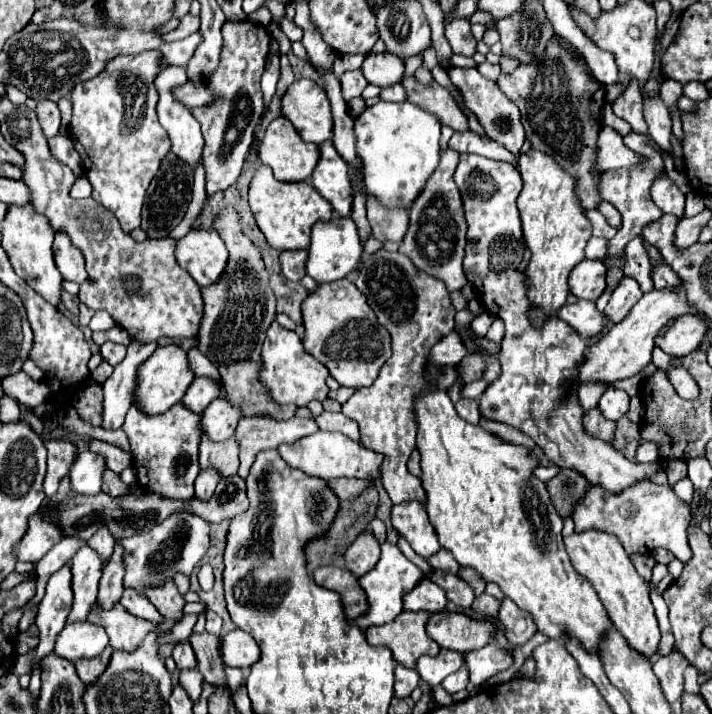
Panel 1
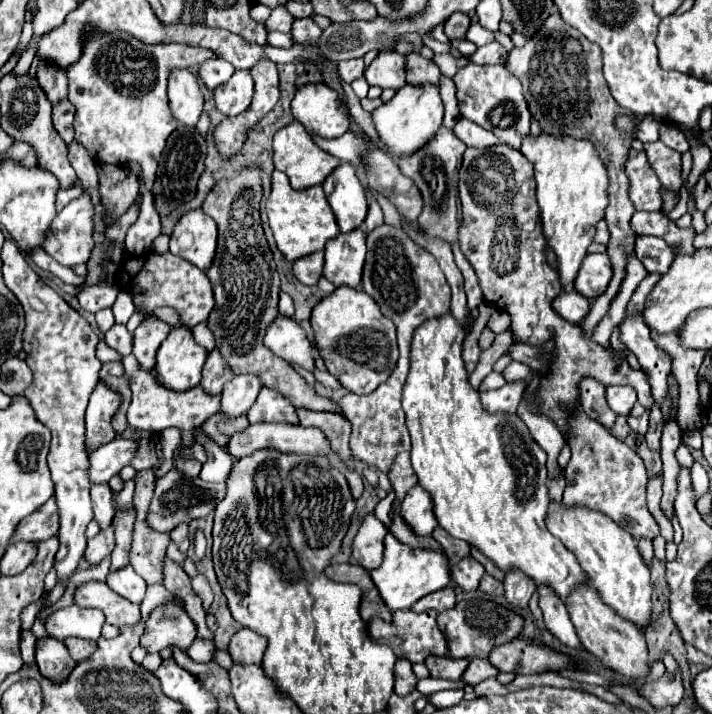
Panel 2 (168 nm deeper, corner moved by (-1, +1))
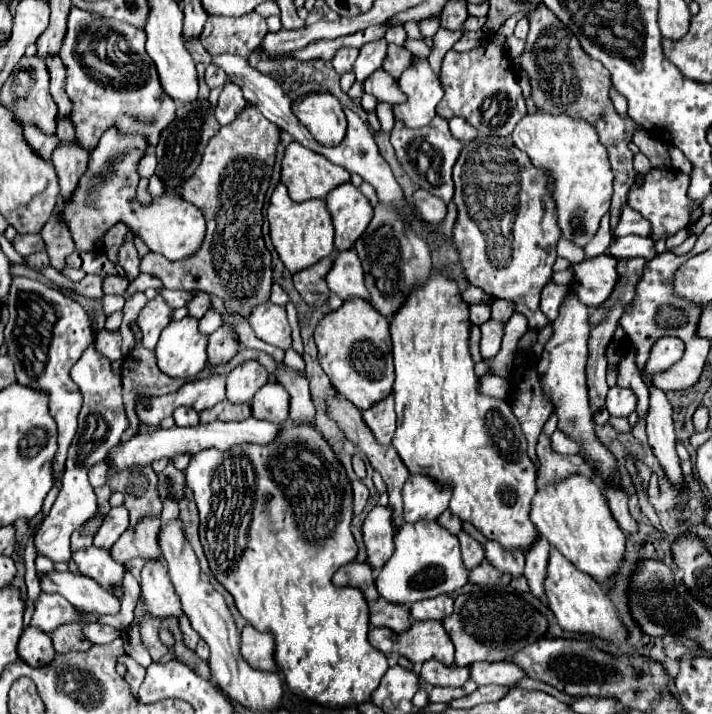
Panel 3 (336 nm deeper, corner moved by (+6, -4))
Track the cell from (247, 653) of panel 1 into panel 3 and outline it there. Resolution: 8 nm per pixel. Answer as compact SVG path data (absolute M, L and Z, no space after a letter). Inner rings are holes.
M247 625L241 637L241 655L265 671L279 671L273 653L273 633L261 633L255 627Z

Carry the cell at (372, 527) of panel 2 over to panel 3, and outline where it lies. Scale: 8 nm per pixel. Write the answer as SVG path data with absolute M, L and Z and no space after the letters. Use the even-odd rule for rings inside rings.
M377 505L363 523L363 541L369 551L369 565L381 569L393 555L395 525L391 521L393 509L389 505Z

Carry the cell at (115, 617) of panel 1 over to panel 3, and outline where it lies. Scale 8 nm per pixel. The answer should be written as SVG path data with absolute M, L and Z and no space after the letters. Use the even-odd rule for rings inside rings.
M51 571L47 575L41 575L39 581L43 591L59 593L73 607L79 607L83 611L97 611L97 615L109 615L119 611L119 601L83 573Z

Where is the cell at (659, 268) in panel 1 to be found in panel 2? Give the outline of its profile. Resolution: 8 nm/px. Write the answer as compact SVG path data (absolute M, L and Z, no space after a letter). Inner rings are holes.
M656 236L636 238L636 256L648 270L648 274L666 274L674 262L674 252L670 246Z

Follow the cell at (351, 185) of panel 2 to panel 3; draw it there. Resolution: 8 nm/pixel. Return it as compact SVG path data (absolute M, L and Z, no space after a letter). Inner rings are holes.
M343 183L329 193L327 207L335 225L337 251L353 249L355 241L373 219L373 207L369 199L351 183Z

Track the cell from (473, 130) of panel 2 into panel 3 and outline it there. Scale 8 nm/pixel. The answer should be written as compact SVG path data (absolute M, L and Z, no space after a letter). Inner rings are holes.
M451 117L451 119L449 119L449 127L451 127L453 135L455 135L459 141L463 141L463 143L469 143L469 139L473 139L473 137L477 135L475 127L469 125L465 119L459 119L459 117Z

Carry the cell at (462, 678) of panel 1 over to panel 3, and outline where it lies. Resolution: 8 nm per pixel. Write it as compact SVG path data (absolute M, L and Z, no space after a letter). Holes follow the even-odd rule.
M501 661L501 663L473 663L471 665L471 679L477 685L505 685L505 687L515 687L521 679L525 677L523 669L517 667L515 663Z

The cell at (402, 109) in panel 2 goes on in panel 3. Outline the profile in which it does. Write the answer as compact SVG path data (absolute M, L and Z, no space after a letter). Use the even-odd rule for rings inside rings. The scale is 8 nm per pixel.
M413 57L413 63L403 71L401 75L401 91L405 91L407 95L407 101L393 107L393 113L395 113L395 119L401 119L407 127L425 127L431 123L431 119L435 117L435 107L437 103L441 101L443 97L443 87L441 87L441 77L431 69L429 61L427 59L419 59L419 57Z

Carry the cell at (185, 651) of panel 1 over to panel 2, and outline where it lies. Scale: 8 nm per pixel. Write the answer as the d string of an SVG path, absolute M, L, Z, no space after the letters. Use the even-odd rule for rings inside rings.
M176 598L176 602L170 602L152 612L152 616L146 620L146 632L140 644L148 648L148 653L160 652L170 646L188 650L194 638L196 626L190 622L182 600Z

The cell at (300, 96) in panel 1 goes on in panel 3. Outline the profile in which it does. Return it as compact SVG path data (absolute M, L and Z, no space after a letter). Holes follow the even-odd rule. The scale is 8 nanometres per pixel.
M307 93L293 103L295 117L309 129L317 143L335 147L343 141L347 119L341 103L331 93Z

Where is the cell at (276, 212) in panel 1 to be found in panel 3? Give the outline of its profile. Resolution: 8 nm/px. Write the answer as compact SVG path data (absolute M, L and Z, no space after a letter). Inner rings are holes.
M281 183L273 191L271 205L267 209L267 217L269 217L271 241L275 245L275 251L279 253L279 259L285 263L285 267L291 273L309 269L315 263L319 263L323 257L333 253L333 249L335 249L333 247L333 233L335 231L333 231L331 215L327 211L327 205L323 199L311 199L311 201L295 203L289 197L287 187Z

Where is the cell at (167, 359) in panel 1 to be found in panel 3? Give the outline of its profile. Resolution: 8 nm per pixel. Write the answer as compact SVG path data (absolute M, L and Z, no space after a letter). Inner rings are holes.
M183 317L163 329L155 351L165 375L193 377L207 365L207 335L199 331L199 319Z

